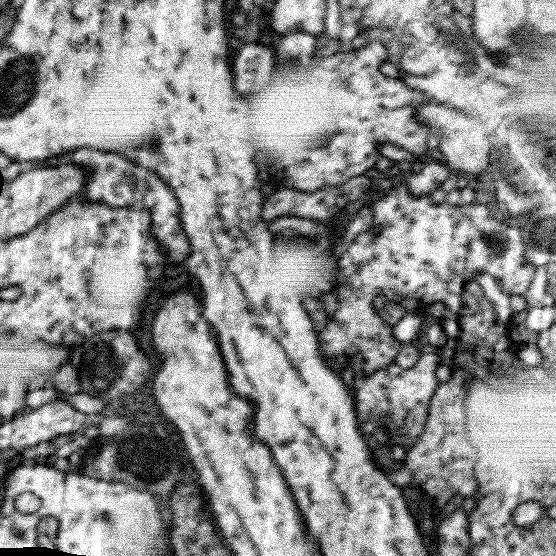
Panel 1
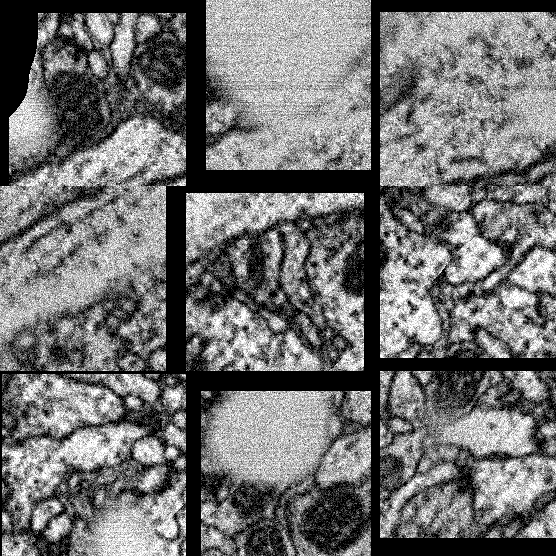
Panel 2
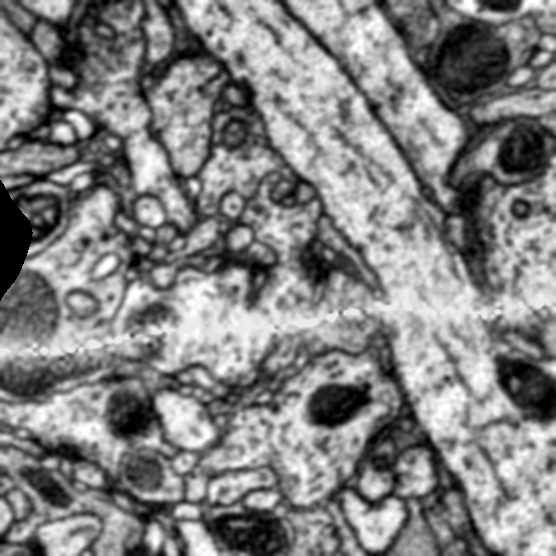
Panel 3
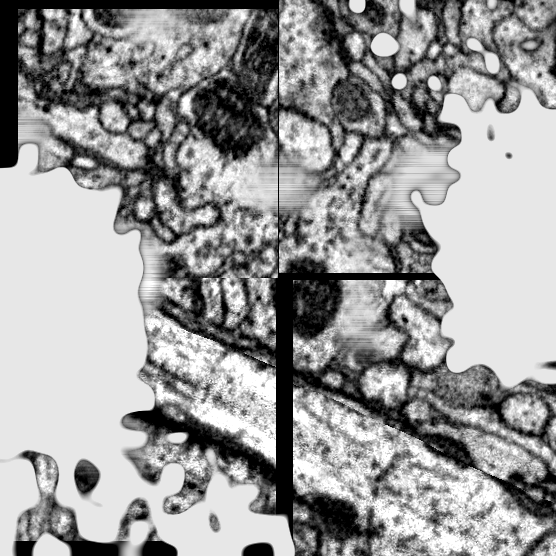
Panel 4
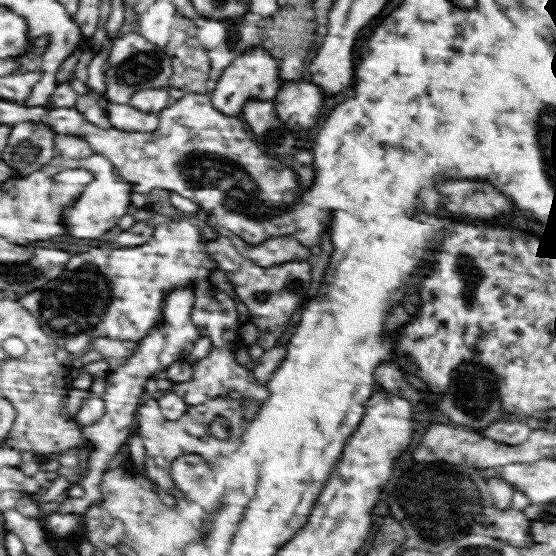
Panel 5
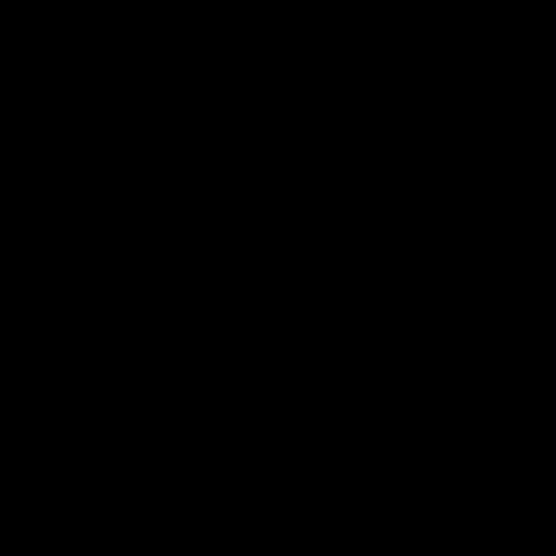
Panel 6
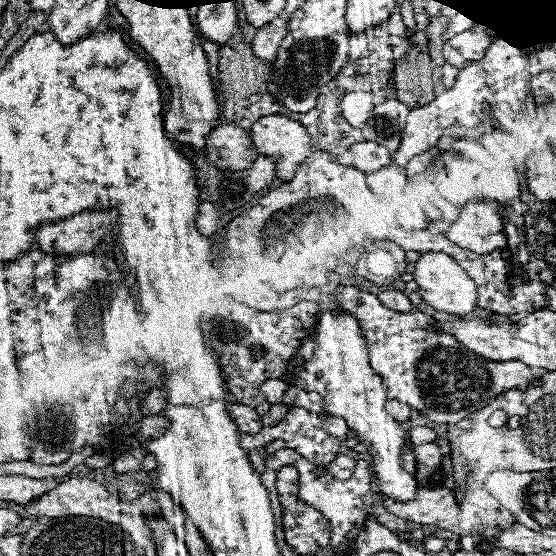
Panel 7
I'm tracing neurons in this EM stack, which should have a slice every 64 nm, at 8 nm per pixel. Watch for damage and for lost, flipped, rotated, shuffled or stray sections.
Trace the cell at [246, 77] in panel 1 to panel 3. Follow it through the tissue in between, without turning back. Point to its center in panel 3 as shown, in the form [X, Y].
[416, 476]

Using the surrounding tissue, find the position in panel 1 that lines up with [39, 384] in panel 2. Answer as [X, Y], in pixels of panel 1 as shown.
[421, 470]

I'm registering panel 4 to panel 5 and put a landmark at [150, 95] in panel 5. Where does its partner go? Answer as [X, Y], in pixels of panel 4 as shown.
[396, 229]

